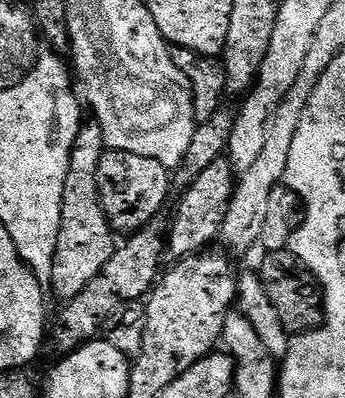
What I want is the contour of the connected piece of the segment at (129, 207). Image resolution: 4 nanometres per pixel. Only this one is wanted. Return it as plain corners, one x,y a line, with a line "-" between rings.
105,149
98,168
98,192
113,231
120,236
131,236
159,215
156,213
170,195
170,170
158,164
158,160
150,160
150,156

